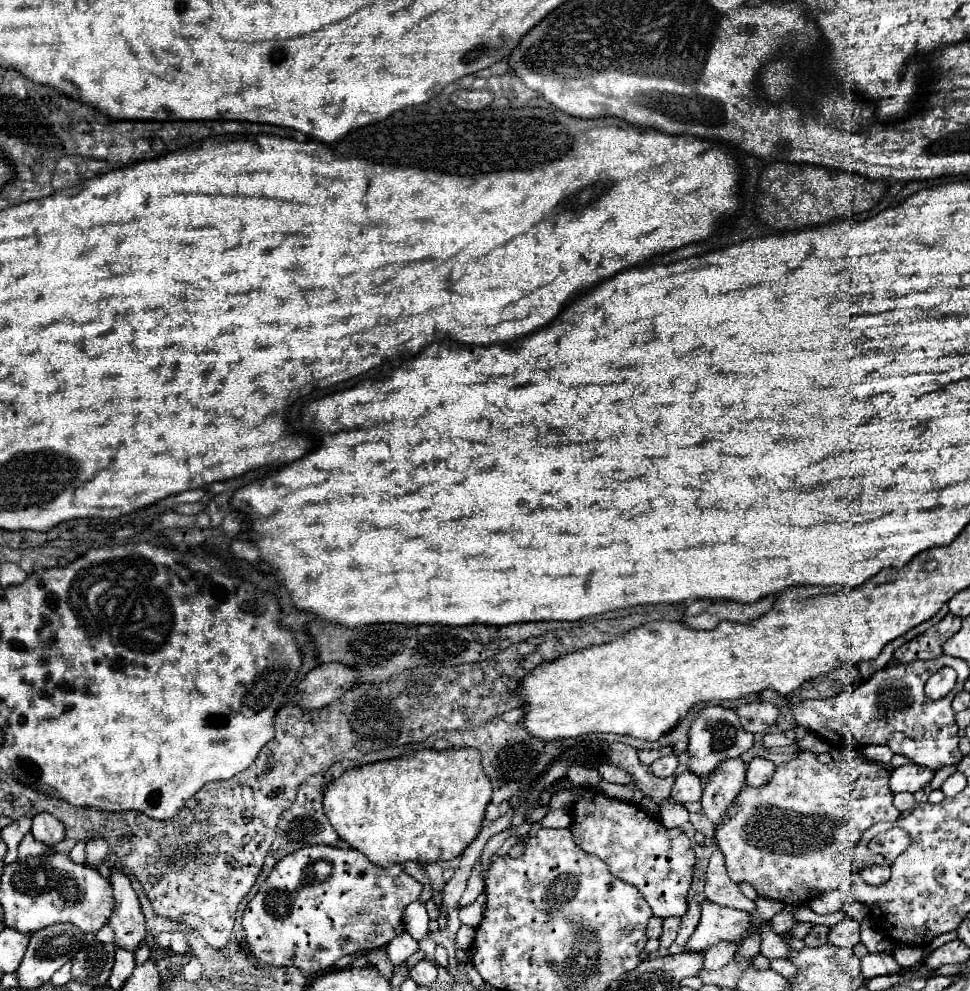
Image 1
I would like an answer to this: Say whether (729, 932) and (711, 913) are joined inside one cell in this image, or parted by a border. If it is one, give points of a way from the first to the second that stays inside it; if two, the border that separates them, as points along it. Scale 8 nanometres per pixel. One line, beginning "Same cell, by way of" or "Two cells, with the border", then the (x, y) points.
Same cell, by way of (712, 929)

